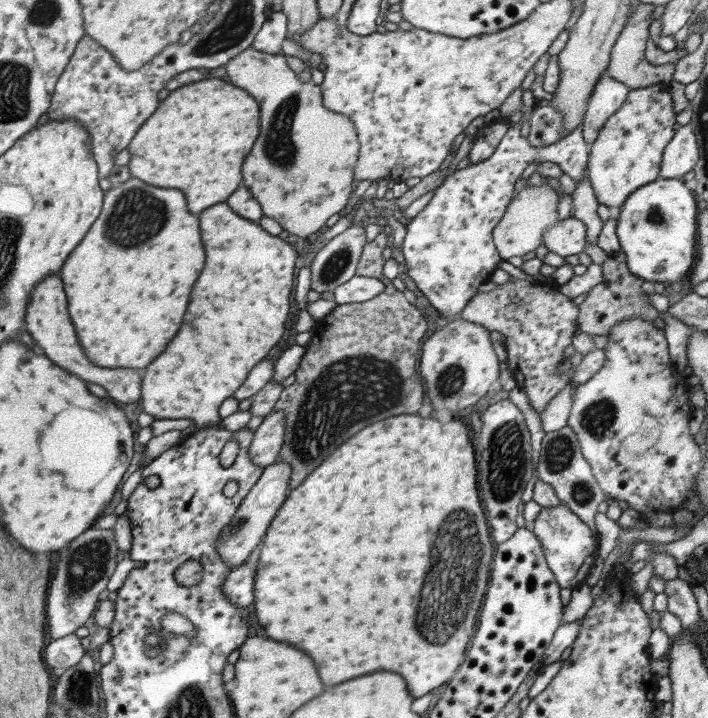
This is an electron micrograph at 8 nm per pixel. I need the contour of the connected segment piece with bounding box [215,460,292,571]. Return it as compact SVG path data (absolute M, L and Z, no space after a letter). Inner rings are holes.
M278 460L266 466L253 489L248 492L244 500L241 500L233 519L230 519L227 527L224 527L217 536L215 552L221 556L223 562L229 564L232 571L250 558L250 554L254 552L254 549L262 540L262 536L266 534L272 519L276 516L278 509L284 504L286 496L290 492L289 480L291 474L292 467L285 460Z

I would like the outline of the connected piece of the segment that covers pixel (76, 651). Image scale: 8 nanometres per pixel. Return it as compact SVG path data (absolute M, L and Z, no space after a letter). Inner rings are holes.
M75 634L51 641L43 651L46 666L64 670L78 664L84 654L85 650L82 647L81 639Z

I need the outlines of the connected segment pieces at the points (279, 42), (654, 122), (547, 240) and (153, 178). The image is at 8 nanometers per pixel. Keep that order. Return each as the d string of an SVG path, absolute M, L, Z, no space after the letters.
M282 11L269 12L251 46L266 54L278 54L282 52L287 33L287 16Z
M662 83L653 84L646 88L629 89L628 96L622 106L606 120L596 140L590 144L589 178L599 204L606 205L608 208L621 208L632 192L660 178L664 149L674 136L674 128L678 126L676 123L677 114L674 113L672 106L672 97L668 93L668 88L664 87Z
M574 217L553 224L543 236L544 246L563 257L584 252L586 243L587 226Z
M208 78L202 82L184 85L170 92L170 96L164 102L160 102L154 114L146 119L130 141L127 147L132 155L132 160L128 164L130 175L158 188L182 190L188 200L190 212L200 212L204 208L210 208L212 204L224 202L240 186L242 182L240 168L246 154L250 154L258 138L260 128L258 124L260 124L258 104L246 90L236 88L232 83L218 78L212 80Z

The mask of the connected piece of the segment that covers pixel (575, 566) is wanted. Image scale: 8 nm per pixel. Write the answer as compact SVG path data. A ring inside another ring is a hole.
M564 503L542 507L530 527L540 539L545 559L561 588L576 589L584 583L598 557L594 530Z

